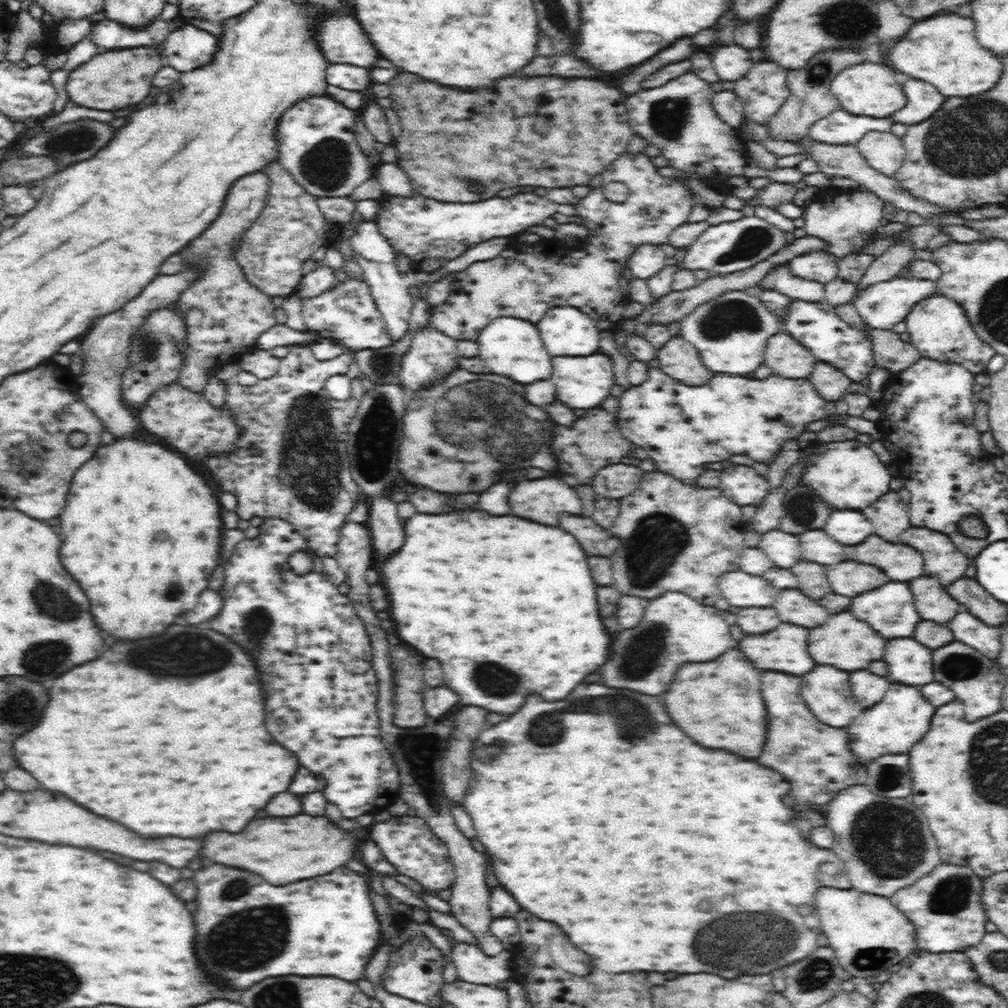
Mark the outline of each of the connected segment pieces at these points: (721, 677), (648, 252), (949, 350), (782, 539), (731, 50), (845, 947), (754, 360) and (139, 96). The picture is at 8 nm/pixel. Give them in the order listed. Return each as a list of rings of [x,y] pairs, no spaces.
[[[730,650],[724,656],[720,656],[716,662],[708,664],[684,664],[680,672],[676,674],[674,684],[670,684],[668,692],[662,696],[662,704],[672,718],[672,722],[696,744],[710,748],[710,750],[724,750],[734,756],[742,758],[756,758],[760,756],[760,748],[764,744],[764,734],[766,734],[766,710],[764,710],[764,700],[760,696],[760,672],[752,676],[754,668],[744,660],[744,654],[738,650]]]
[[[645,244],[639,246],[635,254],[631,256],[629,269],[636,279],[647,282],[650,278],[658,276],[668,266],[666,260],[668,257],[662,248]]]
[[[936,295],[935,298],[924,299],[911,308],[903,321],[910,340],[908,343],[912,343],[921,357],[932,360],[952,360],[977,375],[987,372],[988,361],[996,356],[997,352],[990,345],[982,342],[972,331],[964,309],[945,296]]]
[[[779,528],[763,534],[758,547],[772,560],[776,568],[792,568],[798,560],[802,560],[798,538]]]
[[[738,45],[718,46],[712,52],[711,59],[721,81],[732,82],[742,78],[754,62],[750,59],[750,52]]]
[[[820,888],[816,892],[816,914],[821,932],[828,938],[828,947],[836,955],[836,962],[842,966],[851,977],[860,976],[869,981],[878,976],[890,966],[899,964],[909,956],[912,949],[917,948],[912,923],[908,918],[892,906],[888,898],[864,893],[855,889],[840,890],[838,888]]]
[[[730,291],[695,308],[676,330],[677,335],[696,348],[702,364],[712,374],[746,376],[765,364],[766,338],[780,333],[778,320],[779,317],[768,310],[758,297],[747,291]]]
[[[132,47],[105,50],[92,56],[90,60],[76,66],[70,72],[65,85],[68,101],[76,107],[104,110],[104,112],[136,106],[148,96],[154,74],[165,65],[165,59],[159,51],[160,49],[154,47]]]

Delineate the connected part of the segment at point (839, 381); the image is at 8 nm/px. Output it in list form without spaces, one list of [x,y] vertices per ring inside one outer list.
[[[817,361],[808,379],[818,389],[818,392],[829,401],[845,397],[848,386],[853,382],[839,368],[822,361]]]

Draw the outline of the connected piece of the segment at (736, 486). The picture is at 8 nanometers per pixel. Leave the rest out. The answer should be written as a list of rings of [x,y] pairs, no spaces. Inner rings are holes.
[[[730,464],[721,471],[720,478],[723,495],[740,506],[761,507],[773,492],[768,479],[751,466]]]

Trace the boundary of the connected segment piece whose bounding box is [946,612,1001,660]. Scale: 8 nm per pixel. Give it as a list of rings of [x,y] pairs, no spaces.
[[[968,612],[956,614],[948,624],[948,630],[952,632],[954,640],[972,646],[986,654],[988,658],[998,659],[1000,655],[1000,628],[986,626],[984,622],[976,620]]]

